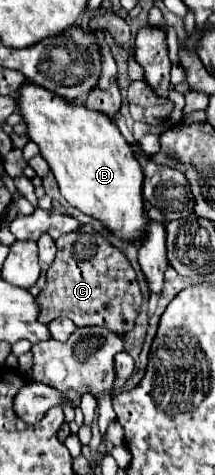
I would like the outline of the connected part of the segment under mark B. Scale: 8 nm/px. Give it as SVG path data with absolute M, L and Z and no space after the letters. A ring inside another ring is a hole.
M33 83L21 87L17 103L27 123L27 135L39 145L67 203L99 219L119 239L141 243L149 223L141 193L143 169L117 125L107 115L87 109L83 103L55 97L51 91Z

